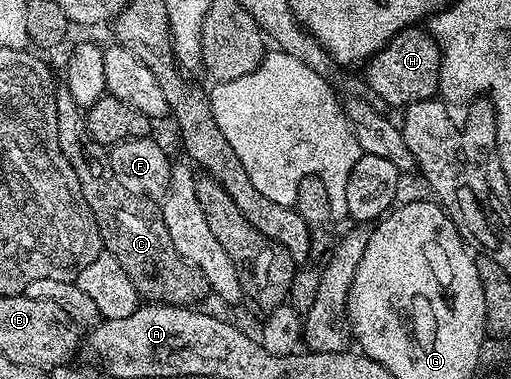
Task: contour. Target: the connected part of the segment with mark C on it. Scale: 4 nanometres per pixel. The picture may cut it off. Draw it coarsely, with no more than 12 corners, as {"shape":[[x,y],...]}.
{"shape":[[56,87],[59,145],[104,249],[144,301],[198,305],[211,287],[150,199]]}

